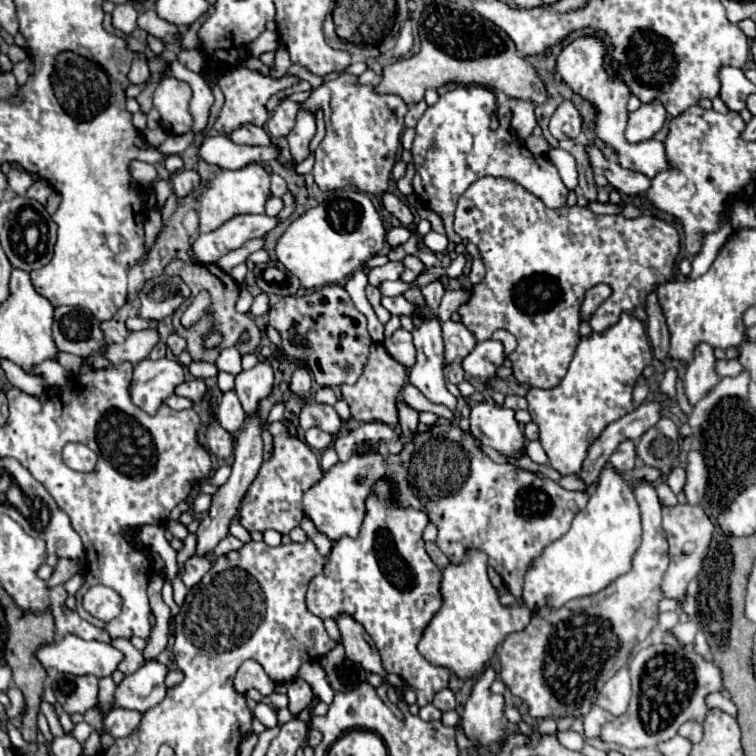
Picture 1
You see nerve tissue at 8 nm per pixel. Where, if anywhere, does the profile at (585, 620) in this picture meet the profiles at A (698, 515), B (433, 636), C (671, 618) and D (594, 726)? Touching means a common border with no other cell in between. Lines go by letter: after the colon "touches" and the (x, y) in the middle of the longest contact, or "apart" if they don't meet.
A: touches (667, 551)
B: touches (516, 631)
C: touches (657, 621)
D: touches (588, 710)

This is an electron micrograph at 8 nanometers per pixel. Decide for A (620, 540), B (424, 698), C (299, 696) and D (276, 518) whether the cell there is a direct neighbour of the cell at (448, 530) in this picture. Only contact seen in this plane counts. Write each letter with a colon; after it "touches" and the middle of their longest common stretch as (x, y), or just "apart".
A: touches (552, 542)
B: touches (396, 503)
C: apart
D: touches (307, 491)

